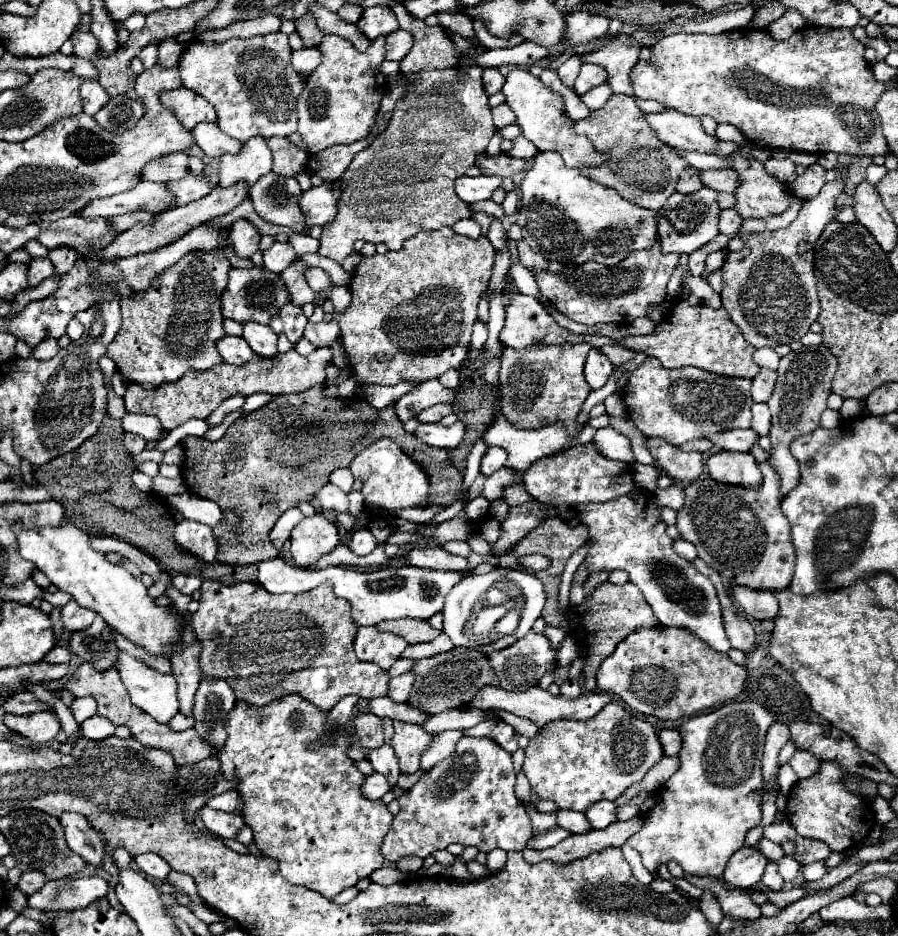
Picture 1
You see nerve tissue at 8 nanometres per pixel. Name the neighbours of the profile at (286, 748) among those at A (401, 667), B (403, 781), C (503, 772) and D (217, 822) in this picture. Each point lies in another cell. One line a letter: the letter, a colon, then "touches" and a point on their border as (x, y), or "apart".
A: apart
B: apart
C: touches (384, 836)
D: touches (242, 818)

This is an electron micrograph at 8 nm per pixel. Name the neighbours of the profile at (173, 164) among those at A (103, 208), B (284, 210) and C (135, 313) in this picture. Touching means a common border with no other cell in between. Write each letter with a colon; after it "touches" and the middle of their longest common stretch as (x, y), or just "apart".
A: touches (153, 181)
B: apart
C: apart

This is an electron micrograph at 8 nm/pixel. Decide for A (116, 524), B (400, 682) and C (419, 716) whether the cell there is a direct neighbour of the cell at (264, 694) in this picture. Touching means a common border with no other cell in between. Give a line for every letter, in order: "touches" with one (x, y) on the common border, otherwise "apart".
A: touches (221, 581)
B: touches (388, 686)
C: touches (376, 696)

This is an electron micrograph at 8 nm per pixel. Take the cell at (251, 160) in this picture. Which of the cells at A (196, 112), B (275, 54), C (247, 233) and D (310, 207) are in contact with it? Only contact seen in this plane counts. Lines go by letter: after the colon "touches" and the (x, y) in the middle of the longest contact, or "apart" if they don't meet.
A: apart
B: touches (254, 136)
C: apart
D: apart

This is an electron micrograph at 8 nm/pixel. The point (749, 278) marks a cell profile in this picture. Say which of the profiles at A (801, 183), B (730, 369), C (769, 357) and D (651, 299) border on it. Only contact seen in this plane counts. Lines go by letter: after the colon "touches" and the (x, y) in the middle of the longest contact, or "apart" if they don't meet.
A: touches (817, 193)
B: touches (738, 328)
C: touches (765, 347)
D: apart

